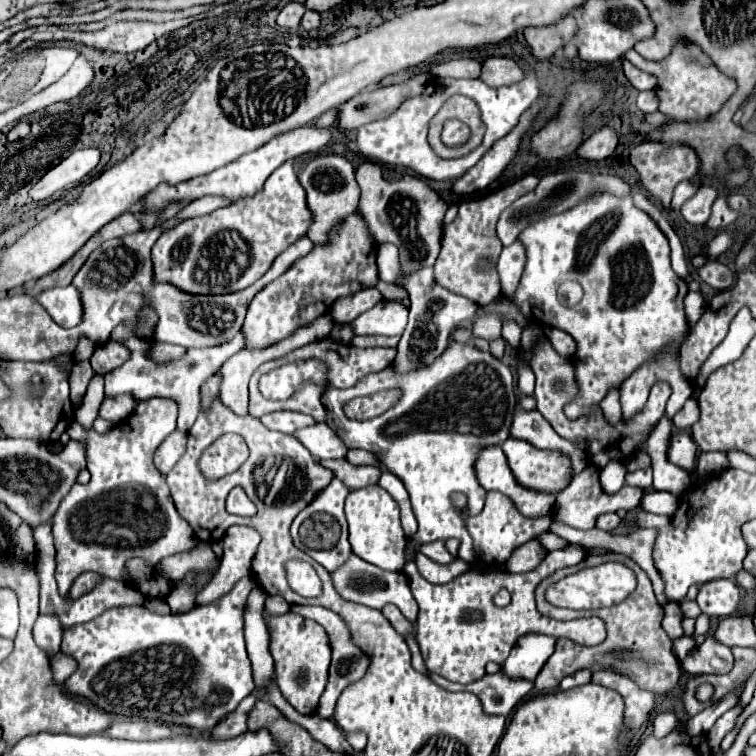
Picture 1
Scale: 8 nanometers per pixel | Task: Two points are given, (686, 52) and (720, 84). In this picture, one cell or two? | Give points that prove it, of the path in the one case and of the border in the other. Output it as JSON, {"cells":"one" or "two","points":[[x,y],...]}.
{"cells":"one","points":[[699,72]]}

